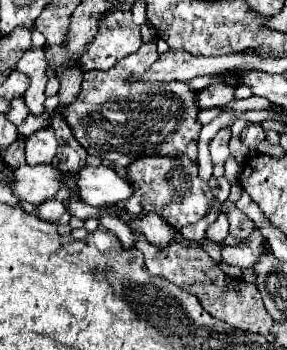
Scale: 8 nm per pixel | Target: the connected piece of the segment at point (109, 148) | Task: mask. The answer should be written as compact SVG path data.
M144 42L138 52L128 54L110 70L84 72L82 90L76 102L64 110L64 116L76 140L88 150L88 154L108 158L124 168L142 156L188 156L192 162L198 162L196 146L202 124L198 122L200 108L196 92L192 92L186 82L130 80L156 60L156 44Z

